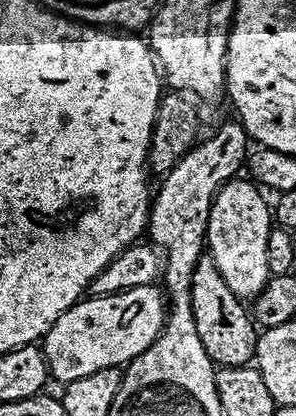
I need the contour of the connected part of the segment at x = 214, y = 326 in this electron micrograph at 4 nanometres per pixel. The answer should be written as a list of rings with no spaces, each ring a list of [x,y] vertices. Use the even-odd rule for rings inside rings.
[[[203,253],[196,261],[196,269],[192,269],[192,285],[190,286],[192,297],[192,321],[196,321],[196,333],[200,333],[200,345],[208,353],[208,357],[218,367],[244,367],[255,358],[258,350],[259,328],[248,310],[247,304],[238,298],[232,289],[228,289],[228,281],[216,269],[216,261],[209,254]]]

